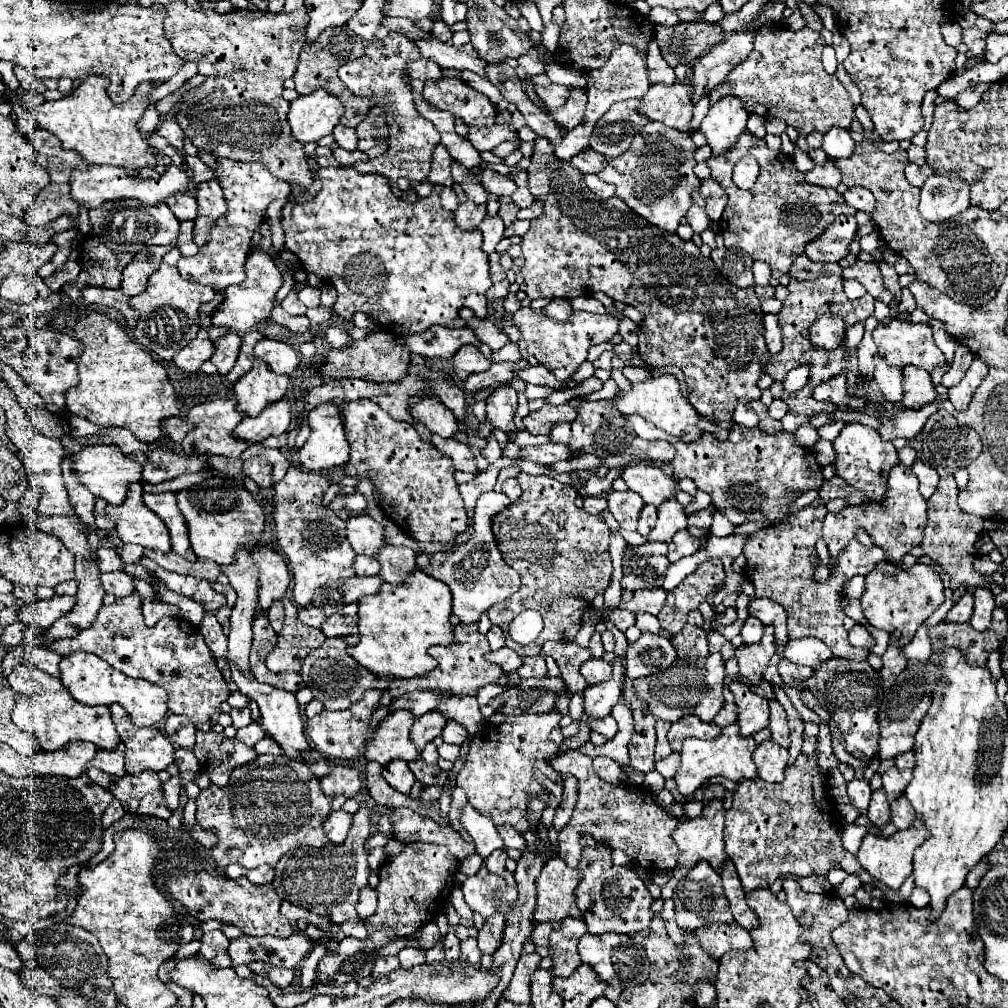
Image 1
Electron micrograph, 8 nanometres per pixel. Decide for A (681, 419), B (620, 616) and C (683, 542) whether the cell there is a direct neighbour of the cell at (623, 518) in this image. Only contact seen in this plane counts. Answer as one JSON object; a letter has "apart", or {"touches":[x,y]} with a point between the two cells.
{"A":"apart","B":"apart","C":"apart"}

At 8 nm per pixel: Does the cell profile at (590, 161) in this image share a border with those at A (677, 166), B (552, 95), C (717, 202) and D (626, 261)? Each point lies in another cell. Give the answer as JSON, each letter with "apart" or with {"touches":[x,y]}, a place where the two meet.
{"A":{"touches":[604,166]},"B":"apart","C":"apart","D":{"touches":[576,167]}}

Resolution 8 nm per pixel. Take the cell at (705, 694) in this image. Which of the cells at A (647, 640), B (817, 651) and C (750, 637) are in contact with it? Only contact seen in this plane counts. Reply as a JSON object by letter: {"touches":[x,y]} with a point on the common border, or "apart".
{"A":{"touches":[656,672]},"B":"apart","C":"apart"}

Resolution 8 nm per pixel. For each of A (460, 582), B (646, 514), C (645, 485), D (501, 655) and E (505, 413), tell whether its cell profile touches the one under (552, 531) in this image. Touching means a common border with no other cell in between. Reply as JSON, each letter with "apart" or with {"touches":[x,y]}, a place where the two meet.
{"A":{"touches":[504,559]},"B":"apart","C":"apart","D":{"touches":[513,650]},"E":"apart"}

